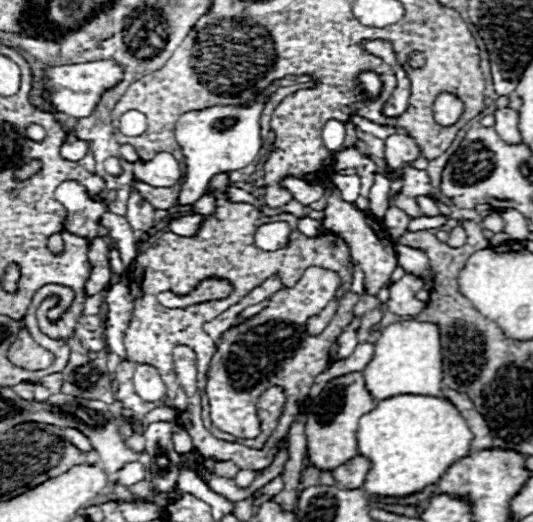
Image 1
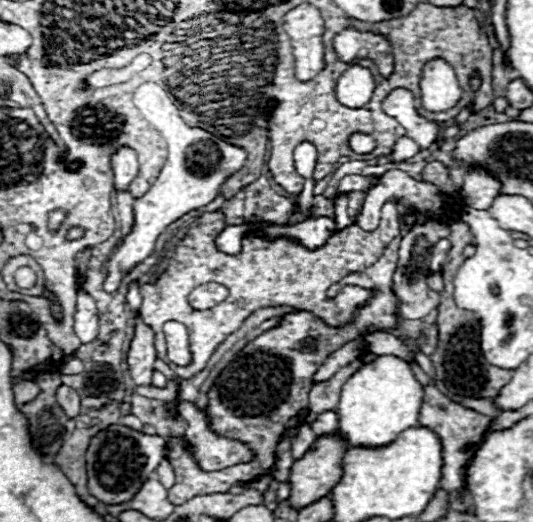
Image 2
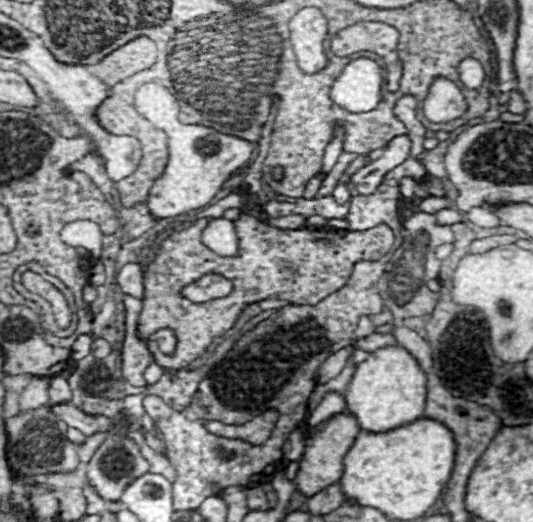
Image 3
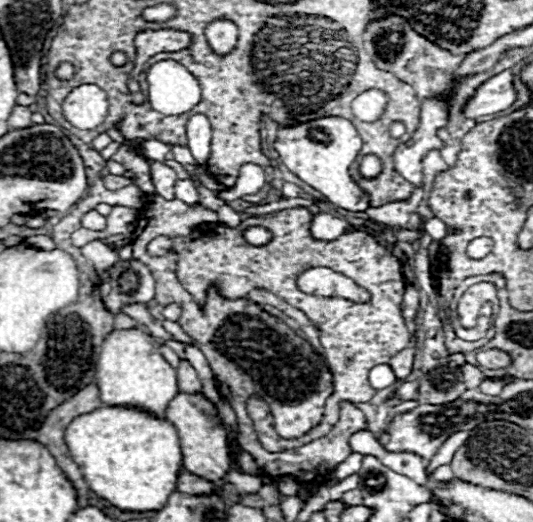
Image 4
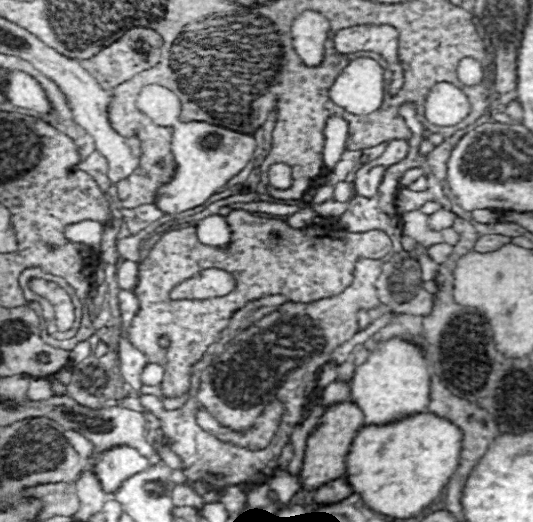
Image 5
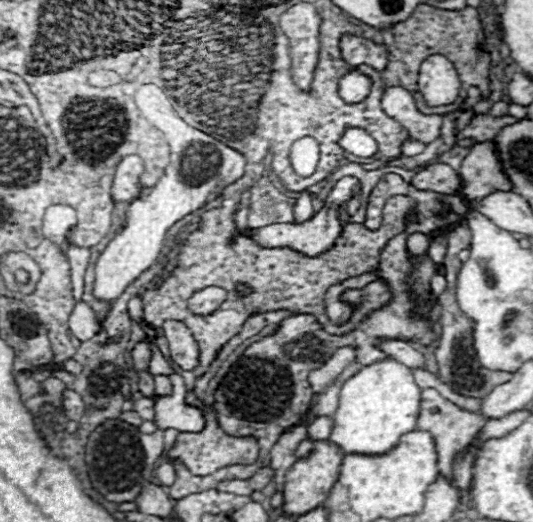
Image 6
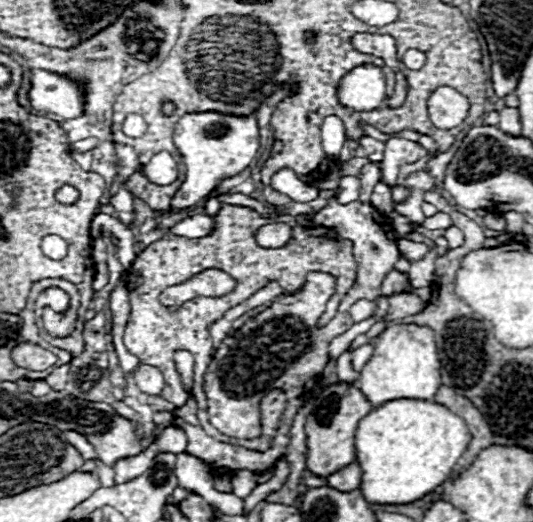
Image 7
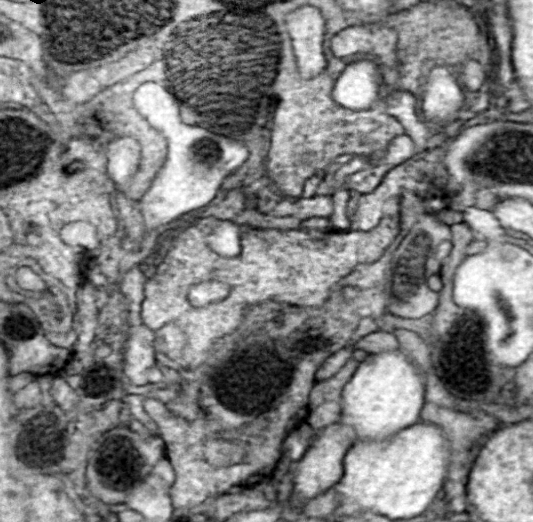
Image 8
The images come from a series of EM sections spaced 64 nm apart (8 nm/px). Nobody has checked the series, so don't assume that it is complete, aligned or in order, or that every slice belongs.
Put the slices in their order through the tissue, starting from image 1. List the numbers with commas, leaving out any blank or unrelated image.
1, 7, 4, 5, 3, 8, 2, 6

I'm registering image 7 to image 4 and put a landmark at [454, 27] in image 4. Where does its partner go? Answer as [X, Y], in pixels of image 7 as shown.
[78, 27]

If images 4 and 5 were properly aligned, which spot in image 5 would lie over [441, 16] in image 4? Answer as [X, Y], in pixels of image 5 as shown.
[91, 16]

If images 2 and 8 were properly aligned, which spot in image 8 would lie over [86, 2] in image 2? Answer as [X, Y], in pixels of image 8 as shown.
[86, 2]

